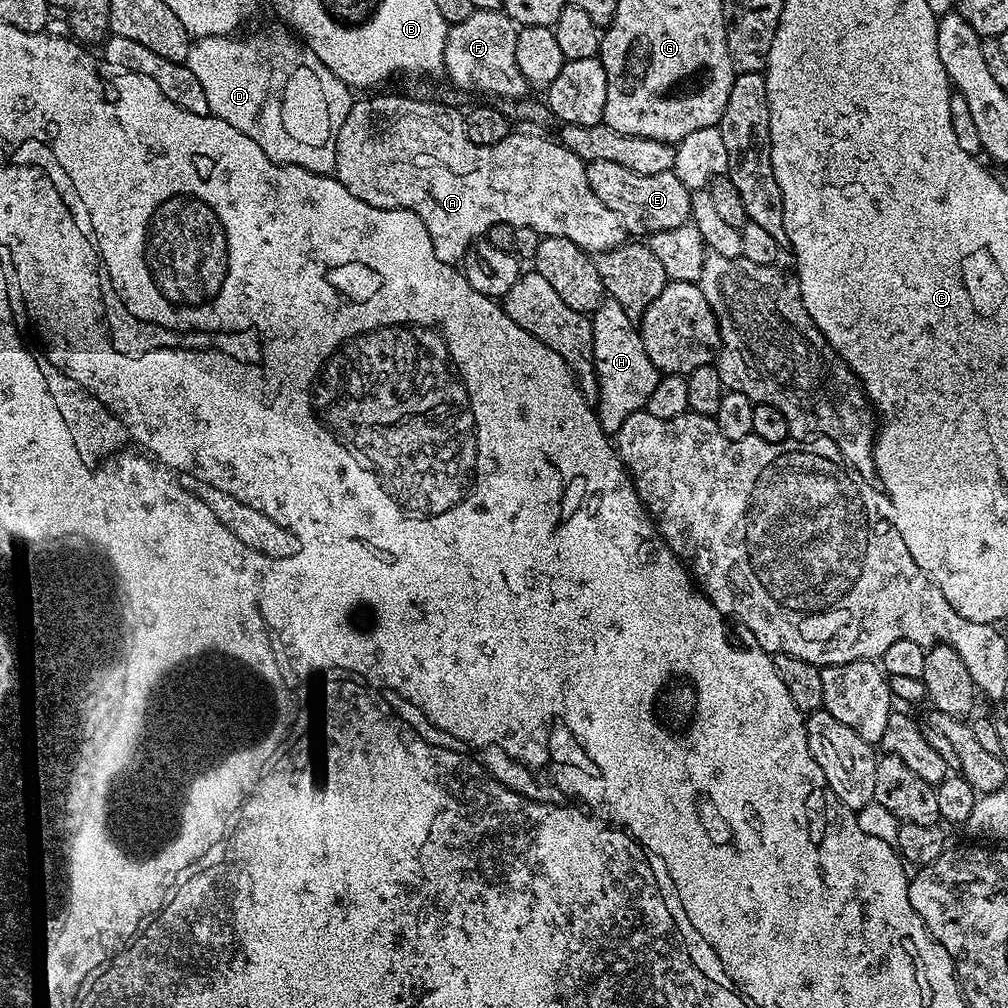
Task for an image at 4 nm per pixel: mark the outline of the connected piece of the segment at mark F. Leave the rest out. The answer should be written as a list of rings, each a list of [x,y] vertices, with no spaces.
[[[474,10],[466,22],[458,22],[448,29],[446,38],[446,50],[444,51],[444,66],[446,76],[449,76],[464,92],[485,92],[488,96],[505,96],[508,102],[515,102],[529,95],[530,89],[526,78],[522,78],[522,70],[518,70],[518,58],[516,57],[517,25],[503,12],[482,12]]]

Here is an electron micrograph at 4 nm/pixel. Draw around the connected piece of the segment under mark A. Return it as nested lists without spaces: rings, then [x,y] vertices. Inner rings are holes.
[[[372,96],[369,100],[357,99],[353,103],[350,114],[346,114],[346,122],[342,122],[342,130],[338,130],[334,175],[342,182],[342,186],[346,186],[346,190],[350,190],[350,194],[354,194],[354,198],[362,198],[362,202],[366,202],[370,206],[405,208],[418,214],[418,218],[422,218],[422,222],[430,234],[434,254],[438,254],[438,258],[442,258],[442,262],[453,266],[459,265],[463,261],[466,250],[471,246],[473,240],[483,237],[491,224],[509,224],[511,228],[532,228],[541,238],[565,236],[570,238],[570,242],[574,242],[589,254],[599,254],[608,252],[612,248],[621,247],[625,243],[626,233],[620,216],[614,214],[614,210],[610,210],[610,206],[606,206],[606,202],[602,202],[598,198],[598,194],[594,194],[594,190],[590,190],[590,186],[586,182],[585,161],[579,160],[574,153],[566,150],[563,144],[555,139],[552,140],[547,140],[544,136],[527,136],[526,133],[516,130],[506,138],[502,138],[502,142],[498,142],[494,146],[474,146],[474,142],[470,142],[470,138],[466,138],[464,118],[459,111],[456,113],[454,109],[447,108],[444,104],[435,104],[432,100],[415,100],[412,96]]]

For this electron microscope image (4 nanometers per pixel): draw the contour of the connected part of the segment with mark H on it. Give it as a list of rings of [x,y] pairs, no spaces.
[[[605,299],[604,303],[591,313],[590,319],[596,377],[600,387],[600,423],[605,429],[619,430],[622,422],[630,418],[630,414],[647,409],[650,394],[654,394],[654,386],[658,386],[662,373],[656,369],[654,362],[650,362],[650,354],[646,354],[639,327],[630,318],[626,318],[626,310],[617,300]]]

